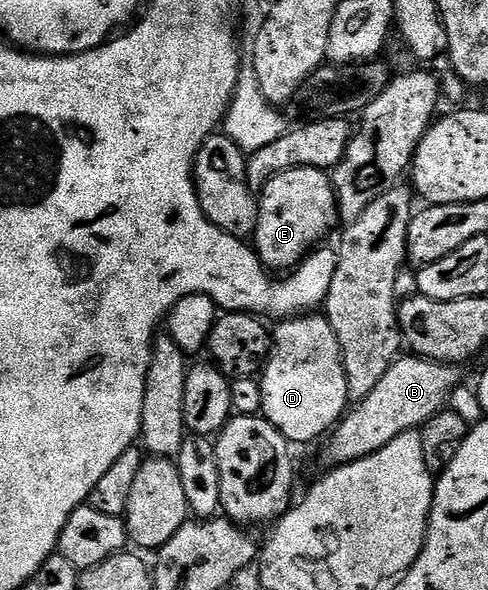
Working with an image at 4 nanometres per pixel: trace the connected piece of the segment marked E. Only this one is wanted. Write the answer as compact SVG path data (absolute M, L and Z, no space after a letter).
M305 165L290 171L276 173L271 177L265 183L263 189L259 190L258 204L260 210L256 220L254 248L261 263L272 271L275 271L275 269L288 271L300 265L304 258L323 242L320 240L331 231L332 224L337 224L338 221L336 189L332 186L331 176L323 169L315 169Z

